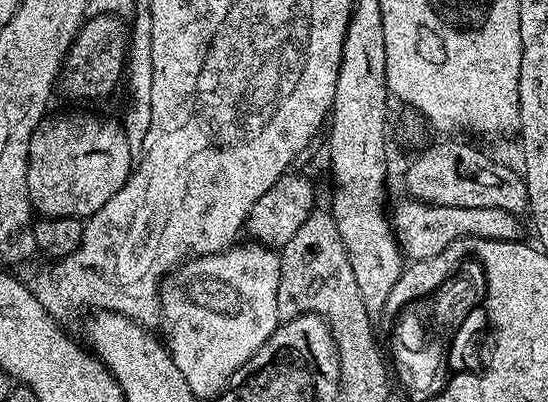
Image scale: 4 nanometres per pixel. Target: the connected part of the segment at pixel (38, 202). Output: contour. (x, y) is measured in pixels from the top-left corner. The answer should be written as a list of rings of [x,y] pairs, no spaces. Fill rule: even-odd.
[[[60,113],[57,117],[45,116],[32,132],[28,148],[26,187],[32,208],[41,218],[78,217],[87,219],[98,211],[126,183],[134,169],[134,150],[128,142],[128,133],[119,120],[95,117],[92,113]]]

